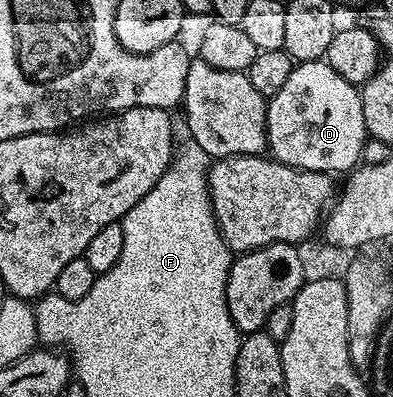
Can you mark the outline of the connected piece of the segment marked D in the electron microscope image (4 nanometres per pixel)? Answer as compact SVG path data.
M325 59L295 63L292 74L288 74L288 82L284 82L283 88L275 96L269 97L266 105L266 142L269 155L282 164L309 172L346 174L359 167L366 139L361 91L340 78L340 74L336 74Z

